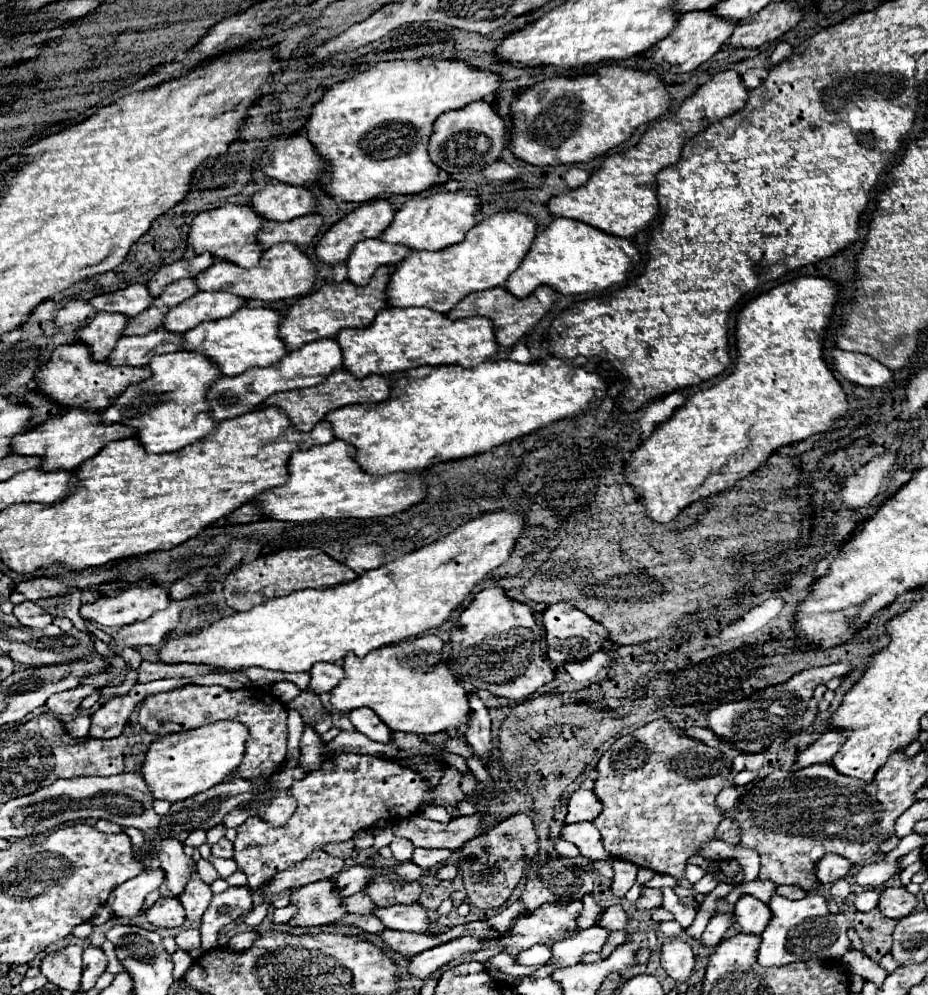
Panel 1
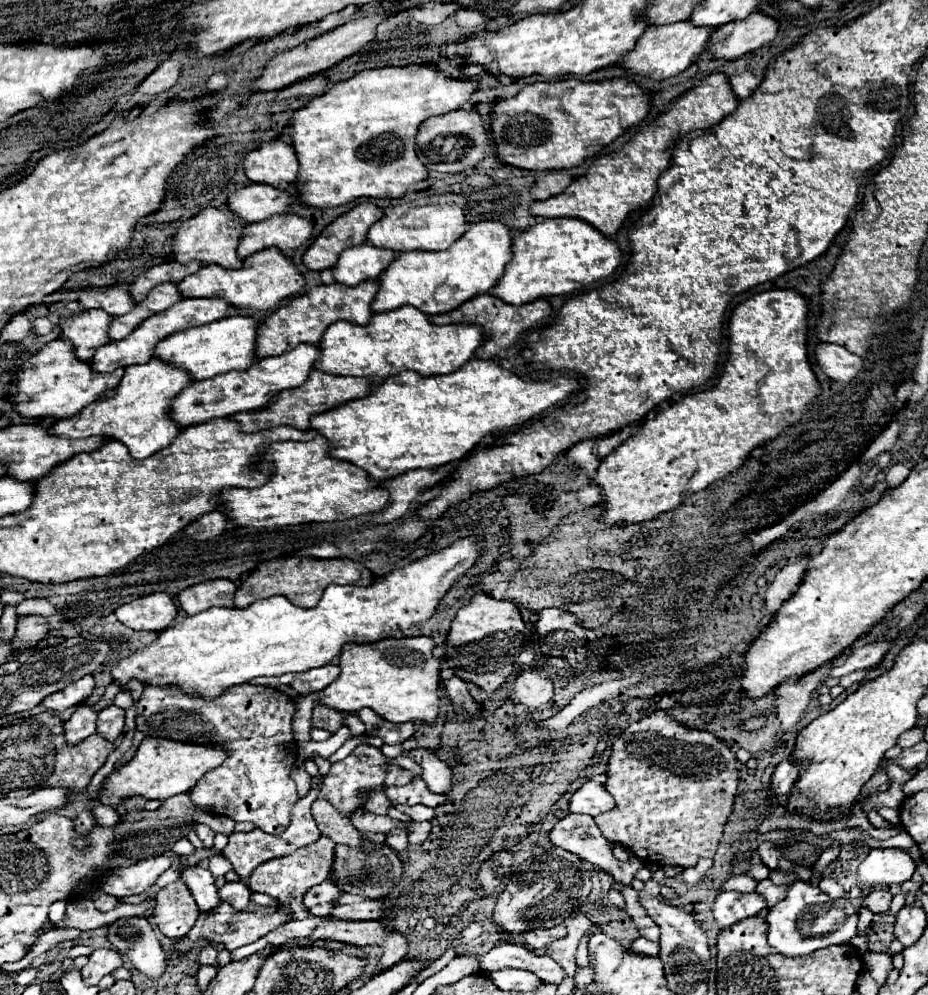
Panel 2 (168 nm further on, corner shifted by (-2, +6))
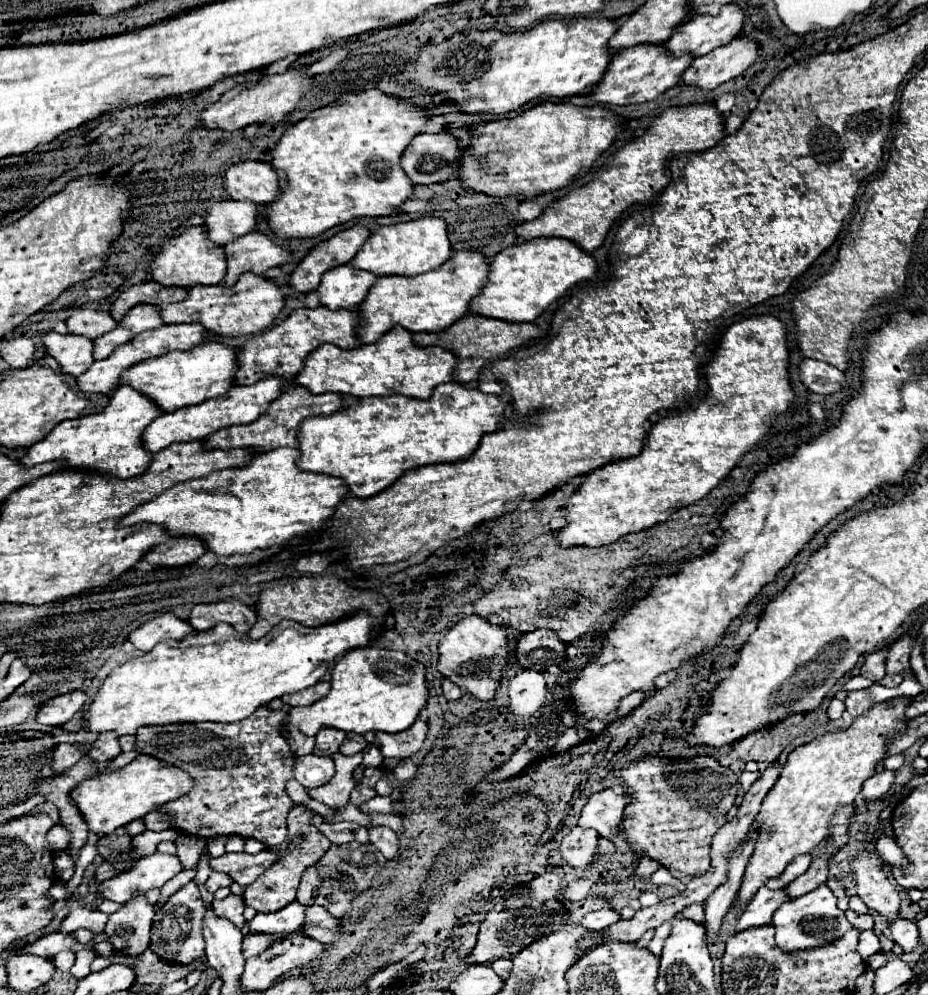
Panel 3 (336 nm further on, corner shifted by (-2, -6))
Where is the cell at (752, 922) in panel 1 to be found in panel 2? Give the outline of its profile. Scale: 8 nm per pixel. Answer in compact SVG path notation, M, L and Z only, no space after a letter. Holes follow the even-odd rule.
M762 880L762 882L758 884L756 892L758 892L758 894L762 894L762 896L766 898L768 908L770 908L770 906L774 906L776 902L780 902L782 898L786 898L786 892L788 892L788 888L790 888L790 886L792 886L792 882L776 886L772 880Z

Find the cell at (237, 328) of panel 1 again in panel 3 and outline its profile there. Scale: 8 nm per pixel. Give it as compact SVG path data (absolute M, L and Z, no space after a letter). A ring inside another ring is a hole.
M204 342L190 348L190 352L168 352L166 356L134 364L134 368L128 368L122 374L120 384L138 388L146 396L150 396L150 400L154 400L164 412L172 412L184 406L200 404L208 398L224 396L234 386L236 370L238 364L234 346L228 346L224 342Z

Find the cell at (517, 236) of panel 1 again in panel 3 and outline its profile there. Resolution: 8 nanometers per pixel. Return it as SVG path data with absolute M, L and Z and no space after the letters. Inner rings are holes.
M470 250L454 252L454 256L438 270L430 270L418 276L382 276L358 308L364 316L360 340L366 344L376 342L396 324L410 332L440 332L470 310L470 302L482 292L486 280L488 258L482 256L482 252Z

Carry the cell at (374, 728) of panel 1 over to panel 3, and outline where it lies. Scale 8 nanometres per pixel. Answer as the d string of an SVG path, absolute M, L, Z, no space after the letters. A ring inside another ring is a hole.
M416 720L406 732L398 732L394 736L386 734L386 732L378 732L376 740L380 744L382 756L386 758L410 758L414 752L418 752L422 748L422 742L426 738L426 730L428 724L424 720Z

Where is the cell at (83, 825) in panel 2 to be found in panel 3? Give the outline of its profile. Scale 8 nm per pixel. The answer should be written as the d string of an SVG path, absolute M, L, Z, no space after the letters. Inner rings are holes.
M56 824L50 832L48 832L48 844L50 848L56 852L56 850L66 850L70 846L70 832L62 826L62 824Z

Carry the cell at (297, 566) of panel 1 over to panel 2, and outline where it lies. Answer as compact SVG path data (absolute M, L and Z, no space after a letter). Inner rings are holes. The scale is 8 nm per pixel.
M290 556L284 562L264 562L260 568L256 568L252 574L248 574L238 592L236 592L236 606L238 608L248 608L256 600L270 598L270 596L286 596L292 604L298 604L300 608L314 608L326 586L330 584L356 584L358 586L370 586L374 582L372 572L362 566L360 562L348 560L348 558L334 558L334 560L318 560L318 558L302 558L302 556Z

